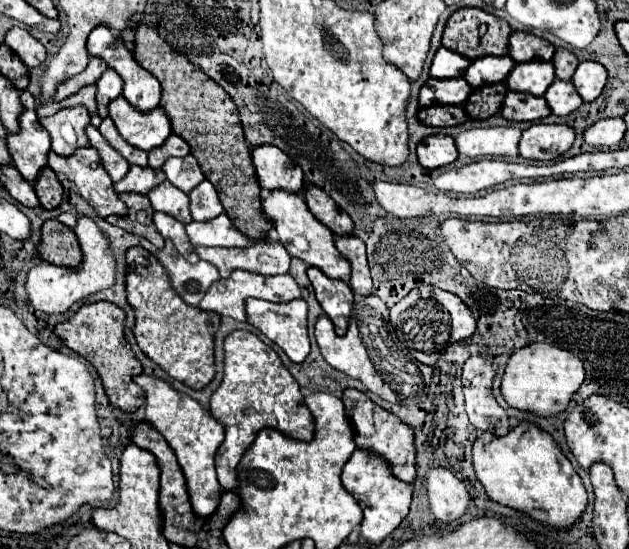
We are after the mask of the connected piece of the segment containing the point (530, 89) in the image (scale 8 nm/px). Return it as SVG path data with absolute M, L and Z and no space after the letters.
M528 61L528 63L516 63L510 71L506 85L510 91L524 91L536 97L542 97L546 89L554 81L554 67L546 61Z

